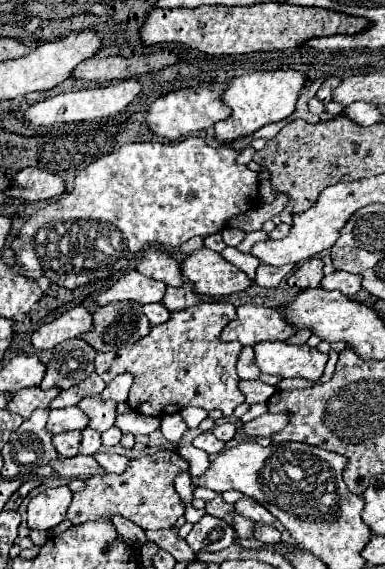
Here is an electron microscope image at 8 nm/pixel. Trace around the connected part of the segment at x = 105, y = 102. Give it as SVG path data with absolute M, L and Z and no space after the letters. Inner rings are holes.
M123 80L123 82L113 82L107 86L97 86L97 88L87 88L87 90L77 90L77 92L67 92L67 94L57 94L53 98L41 100L27 108L23 112L25 120L37 126L53 126L53 124L67 124L67 122L83 122L83 120L95 120L103 116L113 116L121 112L133 98L141 92L141 84L137 80Z

